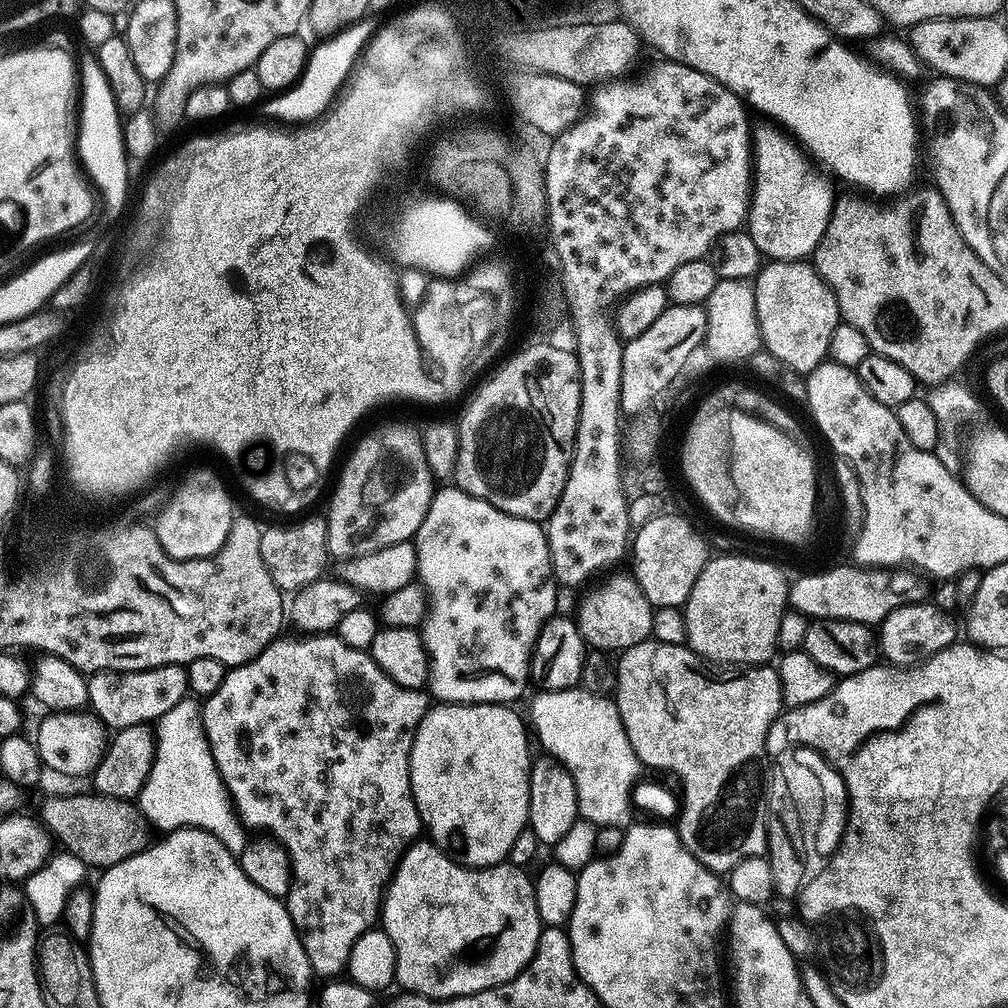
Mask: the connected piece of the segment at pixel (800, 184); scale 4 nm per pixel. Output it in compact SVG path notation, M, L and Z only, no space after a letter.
M775 131L769 134L768 140L759 139L756 144L754 193L746 231L769 261L804 260L815 253L818 242L826 234L834 195L831 186L819 176L821 173L815 167L808 168L809 157L783 131Z

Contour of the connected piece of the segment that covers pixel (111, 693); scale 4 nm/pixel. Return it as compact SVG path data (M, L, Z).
M177 664L151 668L145 672L130 672L115 679L104 674L96 674L87 681L88 695L91 707L96 707L96 712L105 720L103 723L109 729L129 730L141 726L152 726L155 720L163 718L167 712L172 712L184 700L184 695L189 695L188 674L183 667Z

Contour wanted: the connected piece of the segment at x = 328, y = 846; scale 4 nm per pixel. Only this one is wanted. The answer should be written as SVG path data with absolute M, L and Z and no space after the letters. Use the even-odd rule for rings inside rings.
M347 639L336 644L336 688L328 688L328 692L316 692L316 704L308 704L304 712L284 712L284 704L276 704L276 696L268 696L268 692L264 692L264 696L248 696L248 700L244 700L244 712L240 712L240 720L244 720L244 724L240 724L240 752L220 752L220 756L240 756L240 768L232 764L232 772L220 772L220 776L228 787L228 794L245 829L257 828L260 832L276 832L275 839L282 842L287 851L292 865L293 882L286 897L286 907L306 950L308 965L317 977L339 977L348 967L354 942L358 942L363 932L369 931L375 925L372 923L375 920L377 923L381 915L382 901L386 895L385 888L378 888L381 886L382 872L376 872L376 880L372 880L374 876L368 868L378 868L378 862L382 860L376 858L392 856L402 844L411 845L417 839L414 830L422 830L420 812L414 812L420 808L416 805L416 797L412 793L412 753L416 746L417 733L428 714L430 701L423 696L423 691L404 688L392 680L385 669L379 663L376 665L368 655L365 649L353 646Z

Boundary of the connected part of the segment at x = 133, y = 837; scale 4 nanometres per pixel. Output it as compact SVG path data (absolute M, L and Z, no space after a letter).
M52 796L41 806L39 819L43 827L57 841L64 840L68 847L65 849L71 855L77 856L89 869L112 868L149 847L150 828L135 803L111 798L95 799L76 796L73 800L67 800L64 796Z

